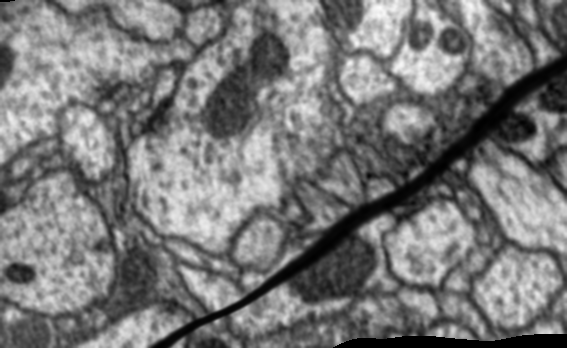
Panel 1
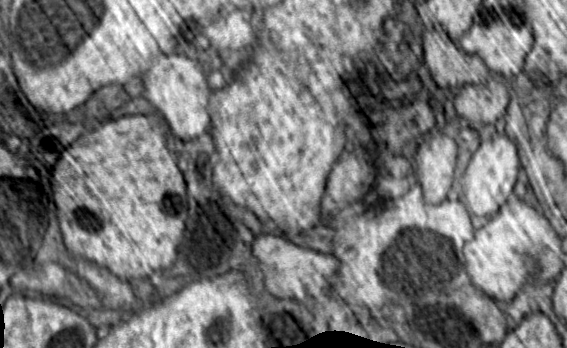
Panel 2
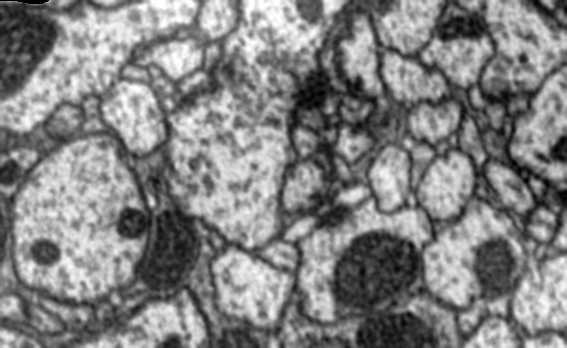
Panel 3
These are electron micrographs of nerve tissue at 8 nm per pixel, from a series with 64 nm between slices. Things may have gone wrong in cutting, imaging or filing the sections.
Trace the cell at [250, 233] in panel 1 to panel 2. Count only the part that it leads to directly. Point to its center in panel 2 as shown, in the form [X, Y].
[352, 176]

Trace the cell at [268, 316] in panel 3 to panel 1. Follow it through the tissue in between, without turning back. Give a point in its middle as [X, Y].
[217, 292]

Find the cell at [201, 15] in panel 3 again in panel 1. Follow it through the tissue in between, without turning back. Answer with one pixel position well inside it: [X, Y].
[204, 26]

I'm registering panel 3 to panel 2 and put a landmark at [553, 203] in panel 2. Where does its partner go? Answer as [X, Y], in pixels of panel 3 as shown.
[517, 203]

